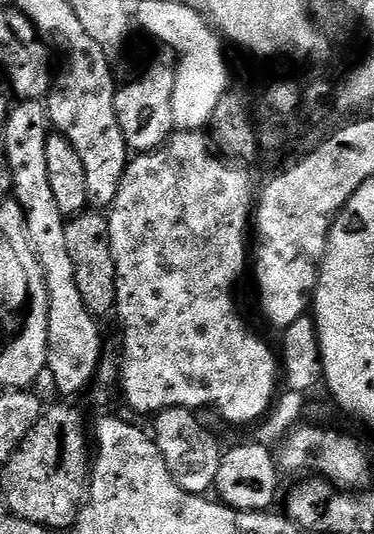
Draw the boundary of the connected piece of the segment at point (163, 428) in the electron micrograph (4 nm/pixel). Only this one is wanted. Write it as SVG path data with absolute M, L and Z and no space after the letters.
M163 409L154 414L153 436L165 459L165 467L169 469L169 475L173 477L177 487L187 493L203 495L214 486L217 479L221 448L215 442L214 435L195 417L198 416L189 409Z

